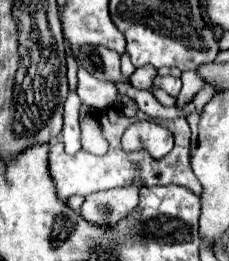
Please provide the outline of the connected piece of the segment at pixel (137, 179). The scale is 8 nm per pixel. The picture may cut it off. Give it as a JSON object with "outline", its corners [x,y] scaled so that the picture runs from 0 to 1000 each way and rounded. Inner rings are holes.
{"outline":[[[454,414],[437,421],[437,498],[454,506],[454,529],[472,536],[480,567],[454,598],[402,598],[393,582],[349,575],[341,590],[288,590],[271,544],[253,536],[245,552],[218,559],[218,667],[245,697],[253,720],[253,759],[262,766],[297,766],[314,743],[358,743],[384,751],[393,736],[419,728],[472,728],[472,720],[533,720],[559,705],[611,705],[611,713],[725,713],[725,705],[777,705],[803,713],[821,728],[838,728],[847,743],[873,751],[882,720],[838,659],[830,636],[830,490],[812,452],[760,452],[760,460],[699,460],[699,452],[655,452],[629,429],[603,429],[594,444],[559,452],[550,437],[533,437],[507,414]],[[603,460],[681,460],[707,467],[716,490],[734,490],[760,513],[760,567],[734,598],[677,613],[642,590],[638,575],[611,582],[576,582],[550,590],[524,559],[524,529],[541,513],[541,498]]]}

